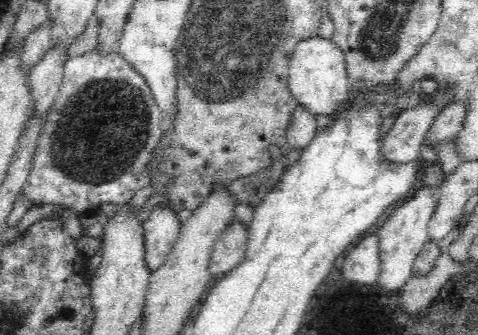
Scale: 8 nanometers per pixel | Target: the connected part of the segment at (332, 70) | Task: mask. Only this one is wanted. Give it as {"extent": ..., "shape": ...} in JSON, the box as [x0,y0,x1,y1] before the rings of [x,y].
{"extent":[288,36,347,115],"shape":[[[320,36],[301,41],[289,63],[288,88],[292,99],[307,113],[338,115],[347,99],[347,74],[344,54],[331,39]]]}

